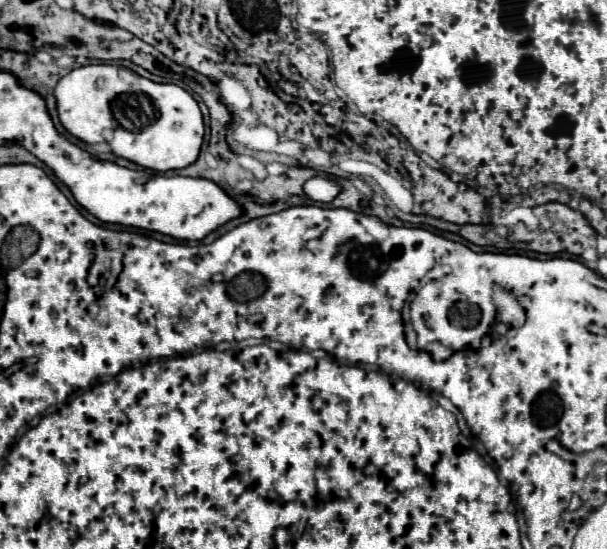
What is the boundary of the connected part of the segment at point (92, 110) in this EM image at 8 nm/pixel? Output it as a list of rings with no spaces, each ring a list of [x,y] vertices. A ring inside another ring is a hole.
[[[98,64],[80,66],[56,84],[58,116],[76,138],[98,144],[108,142],[116,156],[158,172],[186,168],[196,162],[204,142],[204,120],[198,102],[176,84],[152,82],[132,70]]]

